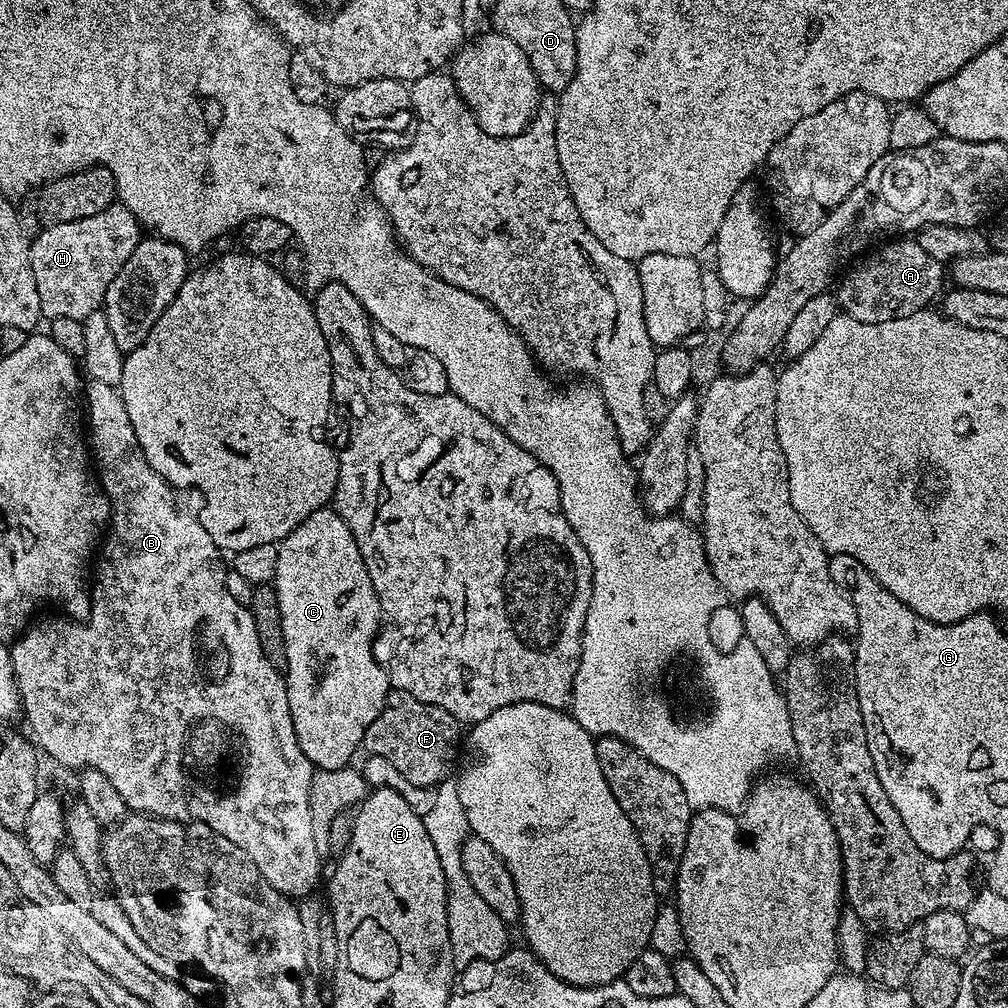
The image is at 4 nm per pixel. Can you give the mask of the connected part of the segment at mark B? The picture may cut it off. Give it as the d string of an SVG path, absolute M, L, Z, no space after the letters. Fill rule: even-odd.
M93 380L87 381L86 432L90 437L90 456L94 461L95 475L101 489L108 495L108 505L112 508L110 531L94 564L94 579L90 584L92 609L88 619L83 623L67 618L33 623L11 645L22 716L23 719L28 719L28 724L32 727L31 739L43 755L45 752L50 759L57 760L68 768L100 770L110 786L118 790L124 805L133 813L210 826L210 830L222 834L222 838L230 838L230 842L234 842L238 850L250 857L254 866L258 866L262 878L266 878L266 882L270 882L274 890L289 898L307 897L311 893L308 891L320 880L321 845L314 838L308 793L314 769L306 754L302 754L302 746L298 746L298 738L294 734L285 677L281 669L270 666L266 654L262 654L262 642L258 642L258 630L254 630L251 611L238 603L230 590L226 590L225 557L210 538L210 534L206 534L199 515L192 513L191 516L186 509L179 508L176 505L177 489L166 483L153 470L150 462L146 462L146 454L142 454L142 446L138 446L138 438L130 426L130 416L126 414L119 388L111 388Z

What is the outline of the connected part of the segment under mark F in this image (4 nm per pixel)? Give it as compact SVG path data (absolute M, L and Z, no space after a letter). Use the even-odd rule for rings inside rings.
M392 690L389 691L378 718L370 722L370 730L366 730L362 748L369 756L386 758L386 762L390 762L390 766L394 766L401 774L406 774L410 782L418 786L435 788L457 771L458 753L462 748L462 724L454 718L454 714L442 710L442 706L434 706L430 702L418 702L414 694Z

